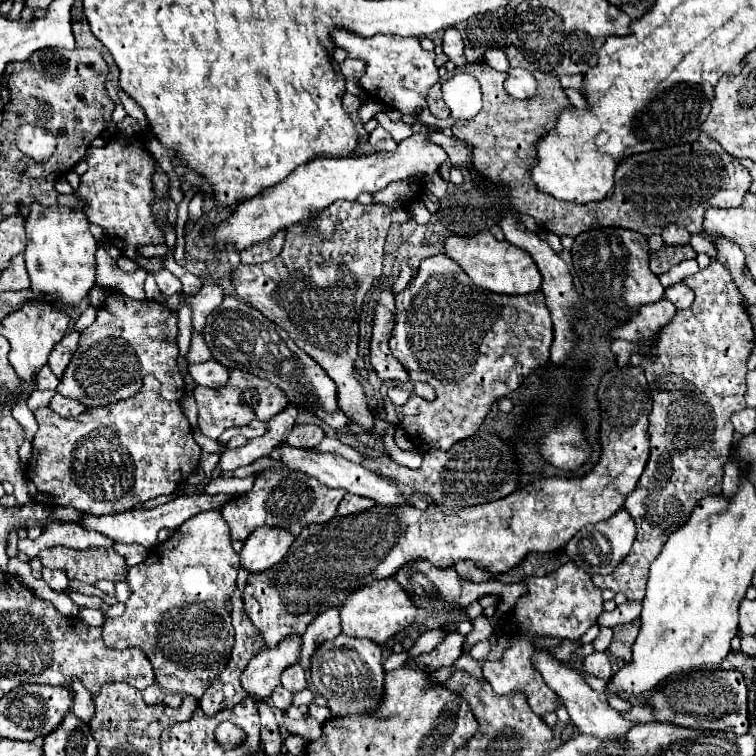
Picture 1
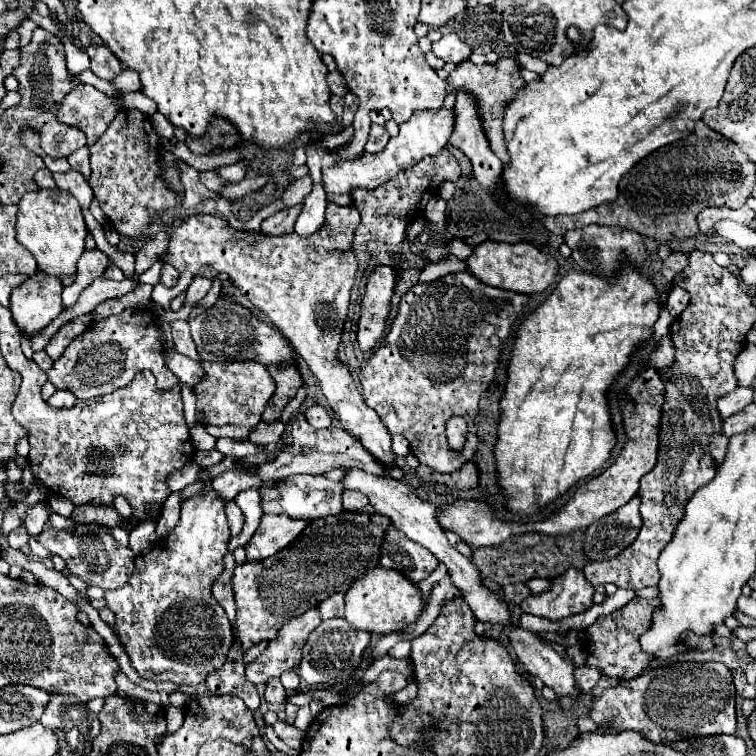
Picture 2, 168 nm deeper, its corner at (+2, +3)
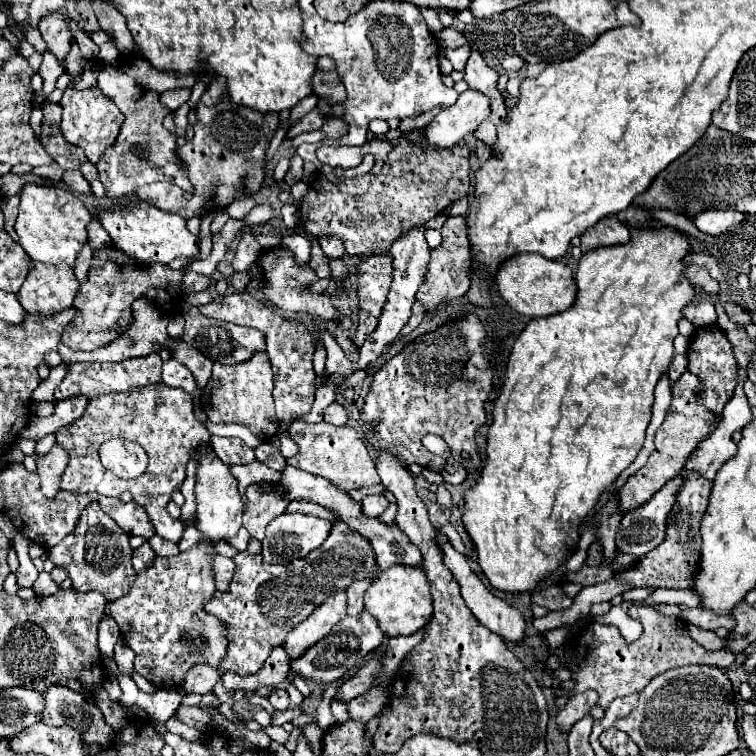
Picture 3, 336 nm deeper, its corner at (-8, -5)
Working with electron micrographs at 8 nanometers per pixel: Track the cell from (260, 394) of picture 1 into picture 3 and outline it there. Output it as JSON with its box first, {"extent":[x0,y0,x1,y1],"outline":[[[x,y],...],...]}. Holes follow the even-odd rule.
{"extent":[202,353,280,441],"outline":[[[266,353],[252,355],[252,359],[244,363],[236,363],[232,367],[214,363],[212,377],[202,393],[202,409],[206,407],[204,411],[212,423],[242,423],[260,441],[270,441],[278,433],[278,427],[280,427],[274,413],[272,387],[274,387],[272,367]]]}

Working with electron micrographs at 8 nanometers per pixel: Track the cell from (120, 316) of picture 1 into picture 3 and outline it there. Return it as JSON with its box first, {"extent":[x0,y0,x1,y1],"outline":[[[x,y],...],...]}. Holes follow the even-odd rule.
{"extent":[54,353,162,399],"outline":[[[150,353],[148,357],[136,357],[126,359],[120,363],[68,363],[66,375],[62,383],[56,387],[54,397],[68,399],[72,395],[86,395],[88,399],[102,395],[102,393],[114,393],[114,391],[128,391],[138,389],[144,385],[160,383],[160,371],[162,371],[162,359],[158,353]]]}

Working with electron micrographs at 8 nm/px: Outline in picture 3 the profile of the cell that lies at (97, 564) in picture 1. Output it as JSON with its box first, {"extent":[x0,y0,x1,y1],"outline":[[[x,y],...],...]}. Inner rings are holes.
{"extent":[48,503,136,601],"outline":[[[92,503],[82,511],[76,529],[70,535],[66,535],[62,543],[48,549],[48,557],[56,567],[68,571],[74,589],[98,591],[106,597],[106,601],[114,601],[126,595],[136,579],[136,573],[130,563],[132,547],[128,543],[128,535],[124,535],[124,531],[116,525],[114,519],[100,511],[98,503]]]}

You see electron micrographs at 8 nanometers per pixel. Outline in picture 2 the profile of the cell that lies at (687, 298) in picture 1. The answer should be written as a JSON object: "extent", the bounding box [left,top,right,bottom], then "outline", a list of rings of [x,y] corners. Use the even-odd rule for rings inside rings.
{"extent":[668,287,690,317],"outline":[[[672,287],[670,295],[668,295],[668,311],[672,317],[678,317],[690,303],[690,295],[688,291],[684,291],[682,287]]]}

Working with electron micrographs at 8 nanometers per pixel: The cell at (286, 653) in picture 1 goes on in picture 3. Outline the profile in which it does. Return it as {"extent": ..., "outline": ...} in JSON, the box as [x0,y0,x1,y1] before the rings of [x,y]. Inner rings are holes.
{"extent":[284,591,346,659],"outline":[[[334,591],[316,611],[300,623],[292,633],[288,633],[284,647],[292,659],[300,657],[312,643],[320,641],[328,631],[346,615],[346,595],[344,591]]]}

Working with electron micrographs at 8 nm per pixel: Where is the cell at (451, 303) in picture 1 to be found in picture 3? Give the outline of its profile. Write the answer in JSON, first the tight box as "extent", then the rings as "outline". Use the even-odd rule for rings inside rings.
{"extent":[358,315,492,471],"outline":[[[466,315],[460,321],[448,323],[410,341],[374,373],[374,381],[358,419],[366,441],[376,451],[388,451],[406,465],[418,463],[420,467],[442,471],[446,459],[432,455],[422,445],[422,437],[432,433],[448,443],[456,461],[468,471],[476,471],[480,467],[480,455],[474,435],[486,421],[484,403],[492,389],[492,371],[484,343],[486,331],[474,315]],[[376,419],[380,419],[378,427],[372,427]],[[464,451],[470,459],[462,457]]]}

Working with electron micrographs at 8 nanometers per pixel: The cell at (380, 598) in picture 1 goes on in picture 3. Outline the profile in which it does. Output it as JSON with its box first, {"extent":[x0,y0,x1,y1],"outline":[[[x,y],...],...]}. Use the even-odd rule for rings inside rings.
{"extent":[364,565,432,635],"outline":[[[396,565],[388,571],[380,571],[370,589],[364,595],[366,611],[380,623],[380,629],[390,635],[412,635],[422,629],[432,617],[432,595],[430,583],[422,567],[404,567]]]}

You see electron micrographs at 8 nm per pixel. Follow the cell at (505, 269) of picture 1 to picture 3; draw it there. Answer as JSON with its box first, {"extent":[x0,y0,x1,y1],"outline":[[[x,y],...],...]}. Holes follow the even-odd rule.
{"extent":[496,253,576,319],"outline":[[[520,253],[504,263],[496,273],[496,283],[502,299],[520,315],[530,319],[550,317],[566,311],[576,301],[576,281],[572,269],[562,261],[544,259],[538,253]]]}

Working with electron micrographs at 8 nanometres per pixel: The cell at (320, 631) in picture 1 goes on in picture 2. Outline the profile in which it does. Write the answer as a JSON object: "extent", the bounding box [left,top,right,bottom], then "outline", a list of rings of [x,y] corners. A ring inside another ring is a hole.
{"extent":[318,593,344,619],"outline":[[[334,593],[332,597],[328,597],[326,601],[322,601],[318,605],[318,611],[320,611],[320,619],[342,617],[344,615],[344,595],[342,593]]]}

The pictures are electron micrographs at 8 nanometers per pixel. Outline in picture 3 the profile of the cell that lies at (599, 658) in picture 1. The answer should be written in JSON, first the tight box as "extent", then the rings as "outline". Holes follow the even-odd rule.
{"extent":[556,691,598,733],"outline":[[[586,691],[586,693],[574,695],[572,701],[568,701],[562,711],[558,711],[558,717],[556,717],[558,729],[562,733],[568,733],[576,721],[580,721],[582,717],[586,717],[590,713],[596,699],[598,699],[596,691]]]}

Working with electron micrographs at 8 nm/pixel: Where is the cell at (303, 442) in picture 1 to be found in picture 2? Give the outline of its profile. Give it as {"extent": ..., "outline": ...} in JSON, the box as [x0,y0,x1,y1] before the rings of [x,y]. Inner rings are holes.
{"extent":[304,405,332,429],"outline":[[[312,405],[304,411],[306,415],[306,421],[314,427],[314,429],[326,429],[332,425],[332,419],[328,415],[328,411],[322,407],[322,405]]]}

